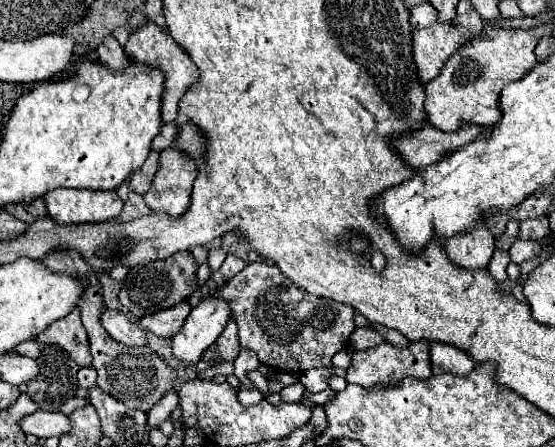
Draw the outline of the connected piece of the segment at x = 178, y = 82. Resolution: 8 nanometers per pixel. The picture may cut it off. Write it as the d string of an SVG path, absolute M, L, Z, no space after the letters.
M152 21L144 23L136 33L130 35L126 47L124 47L126 55L130 61L134 63L142 63L142 65L150 65L156 67L164 73L164 93L162 93L162 121L170 123L178 117L178 101L182 99L182 95L194 87L194 83L198 81L198 69L196 65L190 61L190 57L184 53L184 49L170 37L164 35L160 31L160 27L152 25Z

